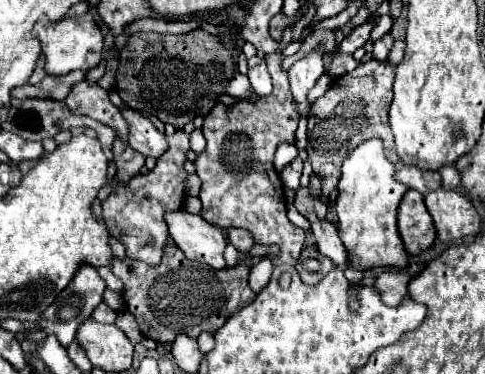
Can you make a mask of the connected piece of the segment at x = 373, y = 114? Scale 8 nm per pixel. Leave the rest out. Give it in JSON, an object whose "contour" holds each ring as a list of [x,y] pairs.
{"contour":[[[370,59],[354,71],[332,81],[326,95],[314,101],[308,119],[308,161],[312,163],[314,173],[322,181],[322,195],[330,197],[340,179],[340,167],[344,159],[356,149],[356,145],[380,137],[386,149],[386,157],[392,163],[398,163],[394,149],[394,137],[388,125],[388,109],[392,103],[392,83],[394,83],[394,65]]]}

